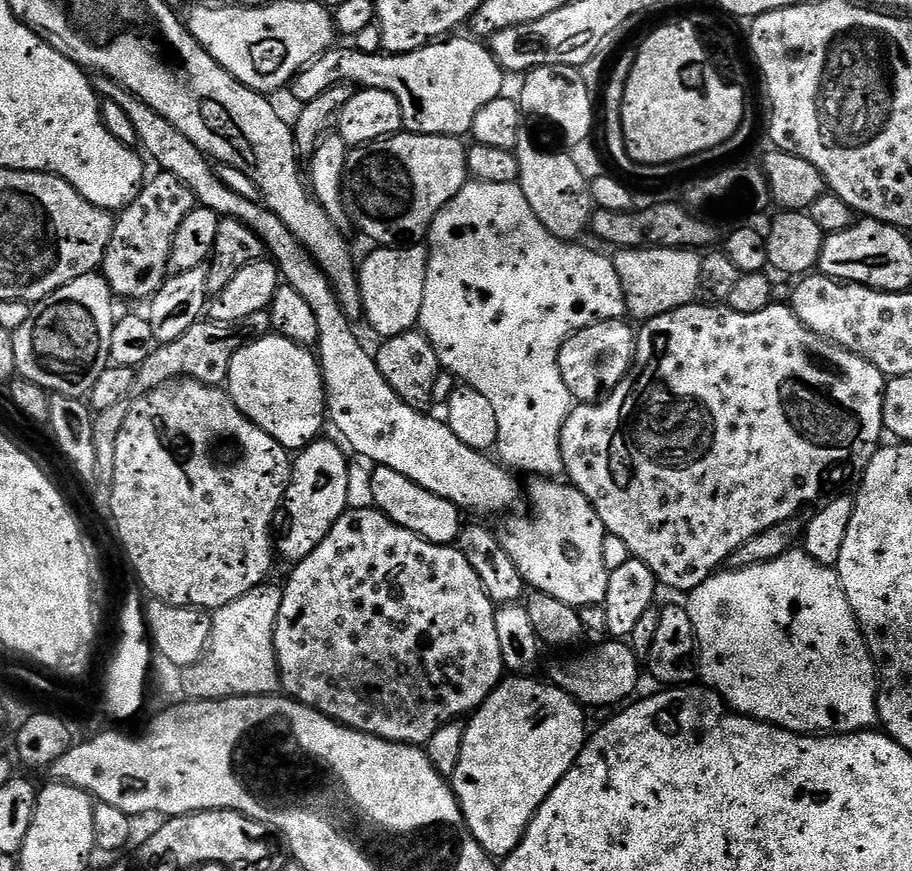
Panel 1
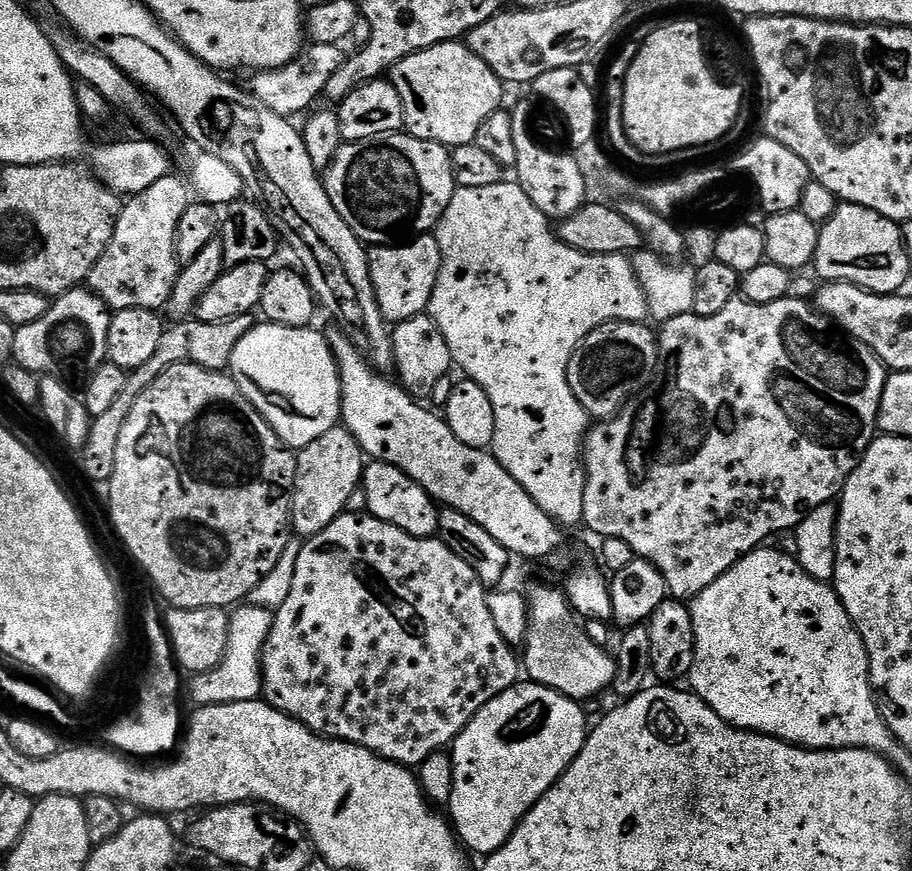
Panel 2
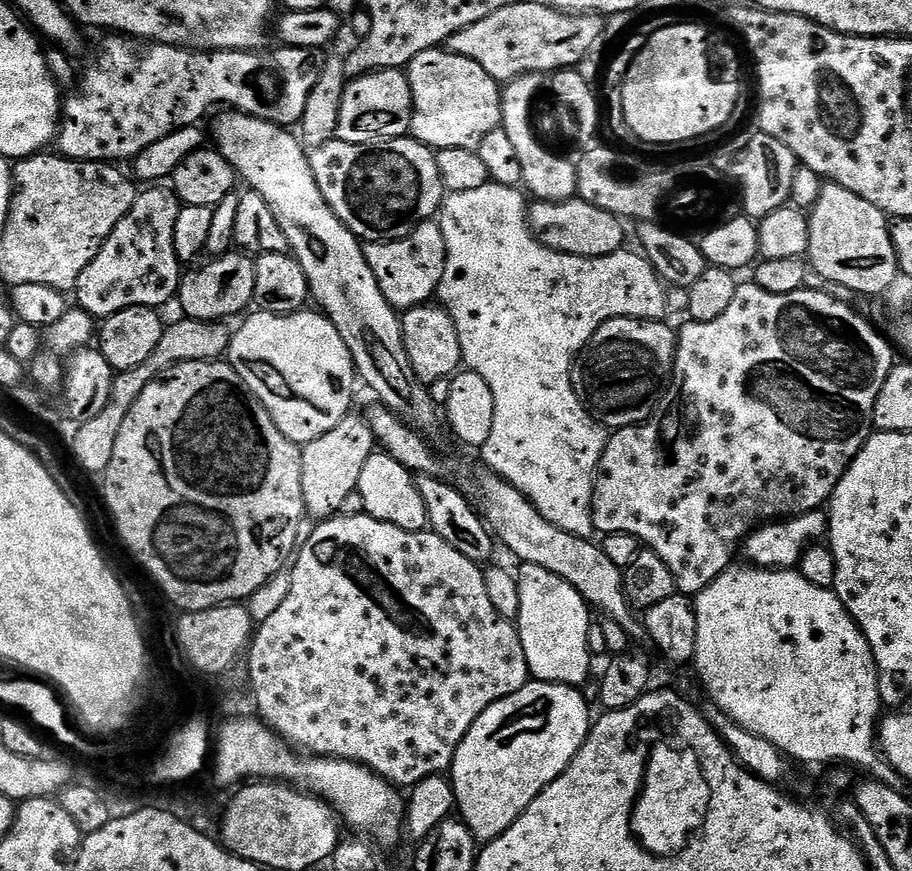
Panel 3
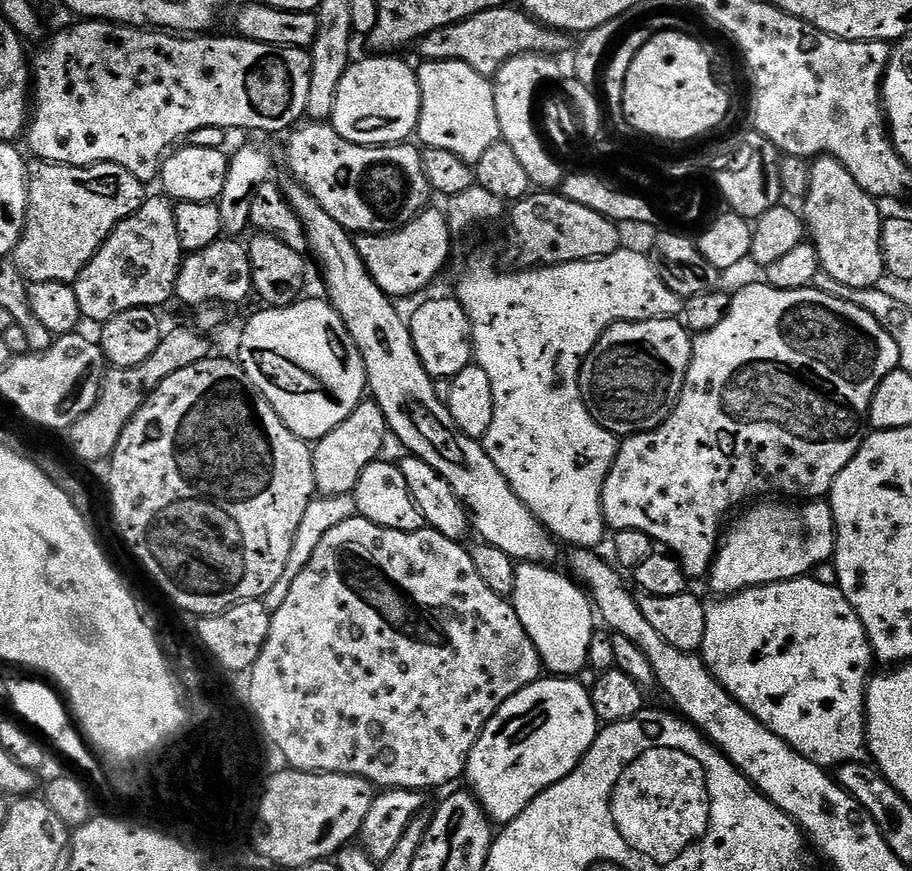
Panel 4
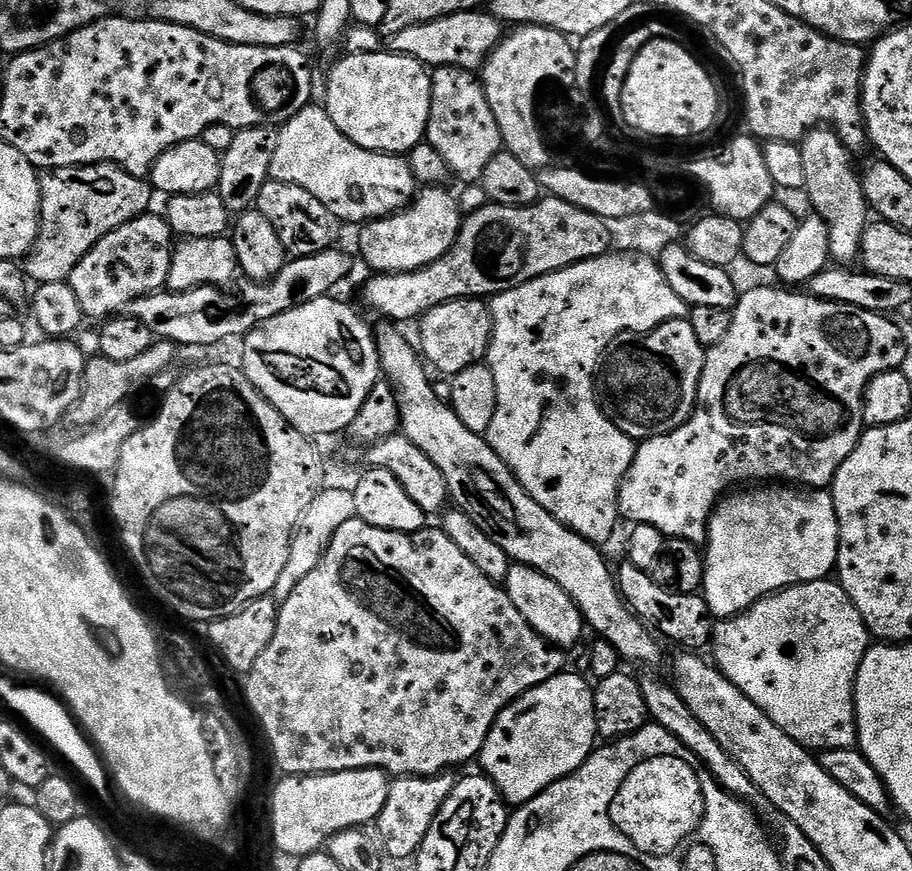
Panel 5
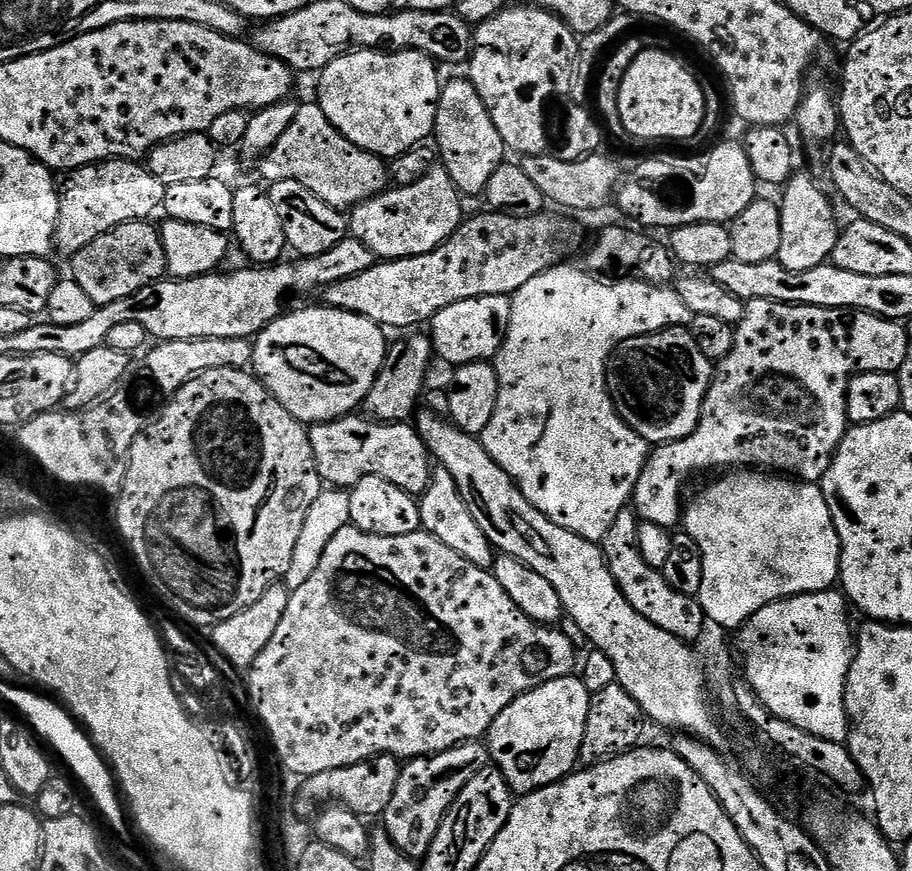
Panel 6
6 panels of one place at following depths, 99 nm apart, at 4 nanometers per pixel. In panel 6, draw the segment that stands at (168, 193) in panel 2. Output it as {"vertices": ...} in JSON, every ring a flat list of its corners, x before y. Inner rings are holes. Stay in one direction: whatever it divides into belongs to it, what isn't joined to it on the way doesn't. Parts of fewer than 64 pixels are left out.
{"vertices":[[131,220,125,224,119,224,106,234,94,238,94,242,90,242,70,257,70,264,72,264,70,279,78,282,78,286,82,286,82,291,90,298,90,302,99,306,118,302,118,298,130,298,130,294,142,290,142,286,150,286,165,275,164,247,160,242,157,227,151,224,148,220]]}

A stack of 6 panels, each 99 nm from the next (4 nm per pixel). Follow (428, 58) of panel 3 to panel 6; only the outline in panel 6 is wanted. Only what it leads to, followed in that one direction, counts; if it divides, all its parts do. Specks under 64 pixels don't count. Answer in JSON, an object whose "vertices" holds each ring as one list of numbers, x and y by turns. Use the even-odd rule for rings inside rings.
{"vertices":[[467,78,452,80,449,84,447,81,441,87,436,107,435,140,440,147,439,163,450,174,457,192,465,197,479,197,490,182,490,174,506,160,502,134,498,134,498,126,494,126,482,98,478,98,478,90,474,90,472,81]]}

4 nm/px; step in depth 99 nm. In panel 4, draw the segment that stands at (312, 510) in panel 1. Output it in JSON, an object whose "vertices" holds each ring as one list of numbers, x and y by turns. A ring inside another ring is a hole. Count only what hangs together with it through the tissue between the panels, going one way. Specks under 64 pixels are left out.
{"vertices":[[371,398,361,400,346,422,334,426,330,434,315,441,312,461,317,493,321,496,347,496,355,493,362,470,383,453,380,451,384,448,384,439,389,439,389,436,388,423,376,401]]}

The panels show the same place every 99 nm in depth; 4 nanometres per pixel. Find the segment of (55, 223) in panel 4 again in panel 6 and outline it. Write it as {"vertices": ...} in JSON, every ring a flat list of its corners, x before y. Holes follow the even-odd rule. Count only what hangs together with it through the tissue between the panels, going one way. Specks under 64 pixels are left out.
{"vertices":[[106,160,98,164,88,164,85,168,77,168,72,176,59,189,60,209,56,218,55,251,61,252,64,258,70,258,78,250,82,250,94,238,106,234,110,229,131,220,148,220,151,212,161,207,164,202,165,185,154,174,148,171,143,163,135,160]]}

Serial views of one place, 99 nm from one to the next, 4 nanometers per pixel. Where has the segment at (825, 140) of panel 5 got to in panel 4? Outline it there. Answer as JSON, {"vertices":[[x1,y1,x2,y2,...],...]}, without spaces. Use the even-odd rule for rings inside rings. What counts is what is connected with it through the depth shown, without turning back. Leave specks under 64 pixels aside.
{"vertices":[[818,156,811,161,810,190,802,201,802,219,806,225,810,243,815,248,823,275,829,276,836,284,855,290,872,290,880,279,885,279,886,269,884,256,880,250,880,225,882,215,877,197,871,196,854,178,850,178,850,170,842,166,833,156]]}

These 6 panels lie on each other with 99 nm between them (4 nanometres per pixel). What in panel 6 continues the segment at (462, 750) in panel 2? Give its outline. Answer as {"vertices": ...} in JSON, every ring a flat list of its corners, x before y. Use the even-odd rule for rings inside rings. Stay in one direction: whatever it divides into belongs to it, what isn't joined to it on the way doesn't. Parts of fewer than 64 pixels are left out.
{"vertices":[[573,674,522,694,494,718,486,737,490,760,503,772,513,793,536,792,564,779,577,767,591,701,583,679]]}

